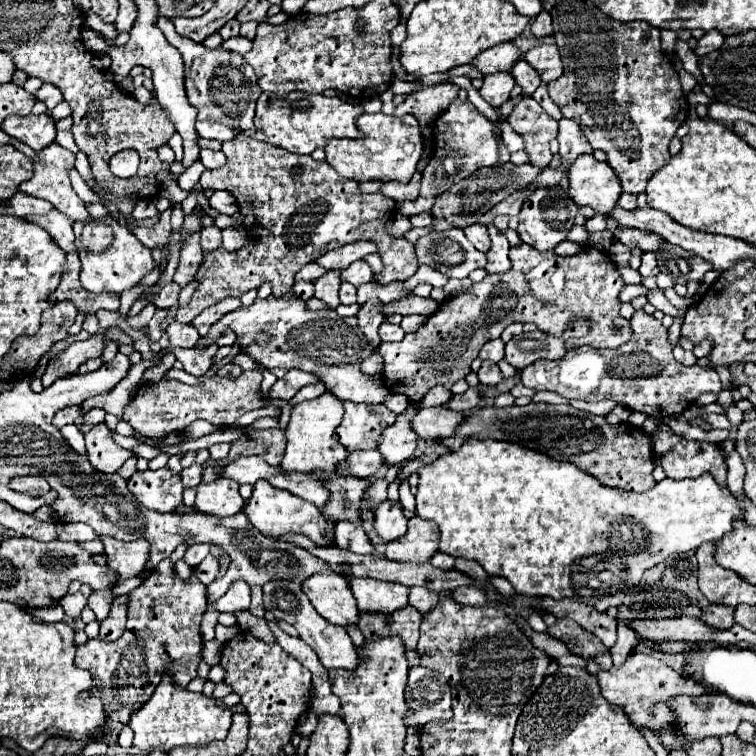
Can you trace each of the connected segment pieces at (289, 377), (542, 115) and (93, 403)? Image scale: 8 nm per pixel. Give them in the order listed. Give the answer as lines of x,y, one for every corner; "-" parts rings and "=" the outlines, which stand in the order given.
291,369
291,371
287,371
287,375
283,379
277,379
277,383
271,387
269,397
289,401
301,387
313,385
313,383
319,383
317,375
301,371
301,369
=
525,97
513,111
511,111
511,117
507,117
507,121
511,119
511,127
525,139
525,151
529,153
529,163
535,163
537,167
547,167
547,165
541,165
541,159
543,161
549,161
553,155
549,151
549,143
557,137
557,121
545,113
545,109
531,97
=
141,359
137,365
131,365
129,367
129,371
127,371
127,375
111,389
111,391
105,391
105,393
101,393
101,395
93,395
93,397
89,397
89,399
85,399
81,405
83,405
83,409
85,411
89,411
89,409
93,409
93,407
101,407
101,409
105,409
107,413
113,413
115,417
119,417
119,425
117,425
117,429
119,431
125,431
127,429
127,425
123,423
123,419
121,419
121,415
123,415
123,407
131,401
131,397
135,395
135,391
139,389
139,385
141,385
141,377
143,377
143,371
147,369
147,367
151,367
153,365
153,361
145,361
145,359

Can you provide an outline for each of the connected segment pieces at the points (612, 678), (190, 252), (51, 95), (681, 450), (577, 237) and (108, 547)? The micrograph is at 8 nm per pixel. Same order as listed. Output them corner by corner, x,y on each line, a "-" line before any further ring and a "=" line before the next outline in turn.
631,653
627,657
627,661
619,667
611,667
609,671
599,671
599,685
601,685
601,693
607,697
609,703
619,705
625,709
625,713
629,715
631,723
641,729
641,727
649,727
651,731
659,733
661,743
671,749
687,749
689,743
685,743
683,739
675,739
673,735
673,725
675,719
667,707
667,699
673,695
701,695
701,693
711,693
711,689
703,687
701,683
693,683
691,677
683,677
677,671
673,671
671,667
667,667
663,661
657,661
651,655
645,653
=
195,233
195,235
187,237
185,247
181,249
179,267
175,271
173,281
179,287
185,287
189,281
193,281
193,277
197,275
201,263
203,263
203,253
201,253
201,247
199,247
199,233
=
43,83
43,87
37,91
35,99
43,101
43,103
47,105
47,109
51,111
57,103
63,101
63,93
59,91
59,87
55,87
55,85
51,85
51,83
=
681,439
671,451
661,455
661,467
671,479
699,477
701,473
709,471
715,475
715,479
719,479
719,483
725,483
727,475
719,445
691,439
=
575,225
575,227
569,231
567,239
573,241
573,243
577,243
577,245
585,245
585,243
589,241
589,231
587,231
585,225
=
101,535
99,541
105,547
107,565
119,573
117,583
121,585
125,579
135,577
145,569
147,557
149,557
149,541
137,539
137,541
119,541
113,537

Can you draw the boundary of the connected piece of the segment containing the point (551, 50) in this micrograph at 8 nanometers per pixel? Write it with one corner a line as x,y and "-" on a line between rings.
555,43
537,45
537,47
529,49
523,55
523,59
527,63
531,63
539,71
543,83
555,81
555,79
559,79
563,75
563,61
561,61
561,55
559,55
559,49
557,49

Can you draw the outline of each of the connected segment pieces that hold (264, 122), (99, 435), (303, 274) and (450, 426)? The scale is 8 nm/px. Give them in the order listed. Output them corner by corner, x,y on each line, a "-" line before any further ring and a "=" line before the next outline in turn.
263,91
257,99
255,129
245,131
245,135
279,145
291,153
309,155
313,149
325,147
325,141
331,137
351,137
351,139
363,137
363,133
355,125
355,119
361,113
363,113
361,105
347,103
339,97
309,95
303,91
291,91
285,97
273,97
271,93
=
97,423
91,431
85,433
85,449
91,465
101,473
115,473
129,457
131,451
119,447
105,423
=
315,262
307,263
303,265
297,275
295,275
295,281
315,281
317,277
321,277
325,273
325,269
=
431,407
431,409
419,409
419,413
413,419
415,433
421,439
443,439
455,435
457,427
465,421
465,413
451,411
447,407

